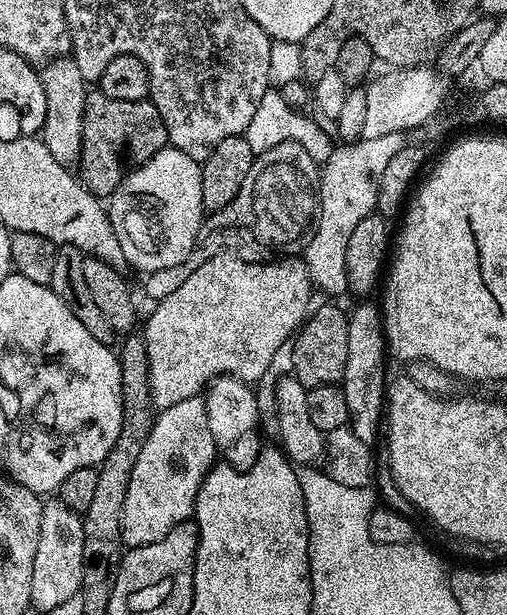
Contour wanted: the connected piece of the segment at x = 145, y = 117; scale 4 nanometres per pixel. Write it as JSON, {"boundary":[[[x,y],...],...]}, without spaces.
{"boundary":[[[90,91],[84,103],[82,128],[82,159],[80,180],[95,197],[109,198],[131,169],[143,165],[152,155],[167,148],[164,119],[156,111],[153,101],[125,101],[108,99],[101,91]]]}

